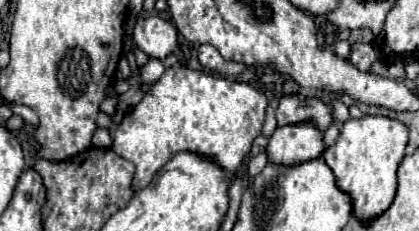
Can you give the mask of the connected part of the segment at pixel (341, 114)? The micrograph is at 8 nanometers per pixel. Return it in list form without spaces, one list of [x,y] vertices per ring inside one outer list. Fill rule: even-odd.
[[[341,100],[332,102],[330,106],[338,124],[344,124],[350,118],[348,107]]]

